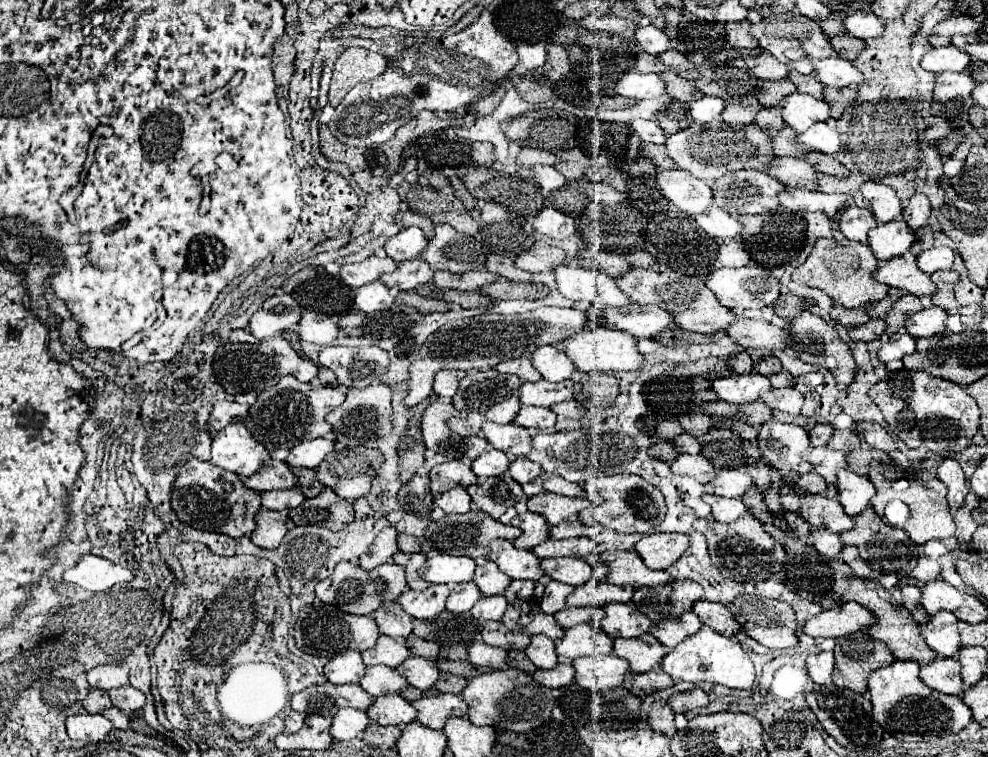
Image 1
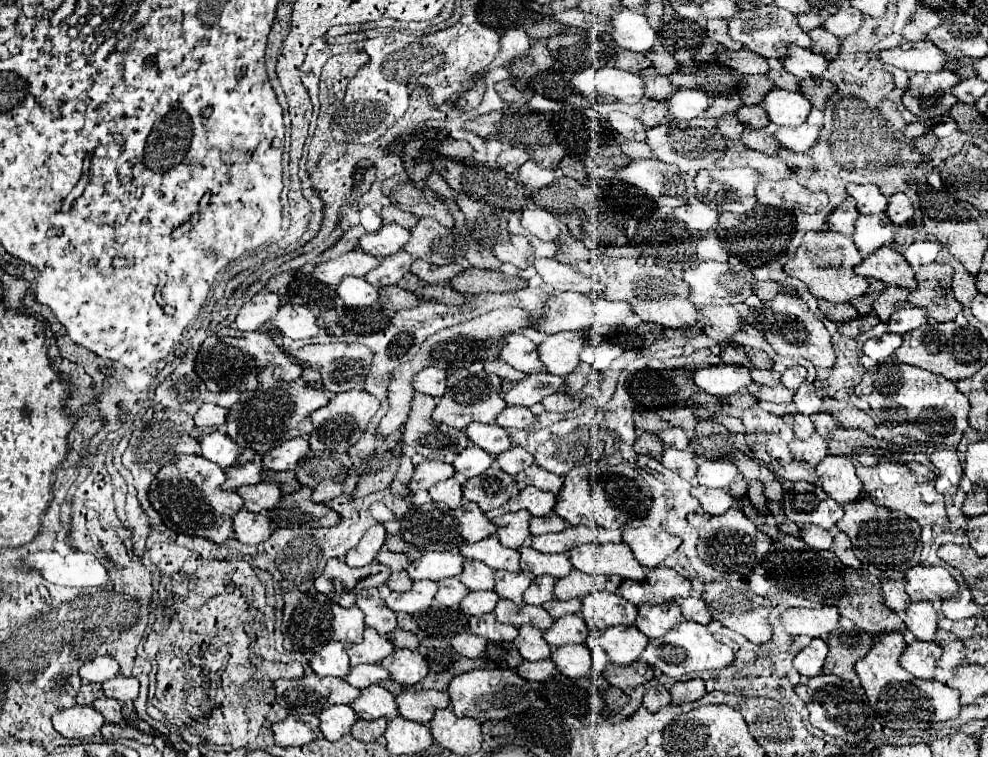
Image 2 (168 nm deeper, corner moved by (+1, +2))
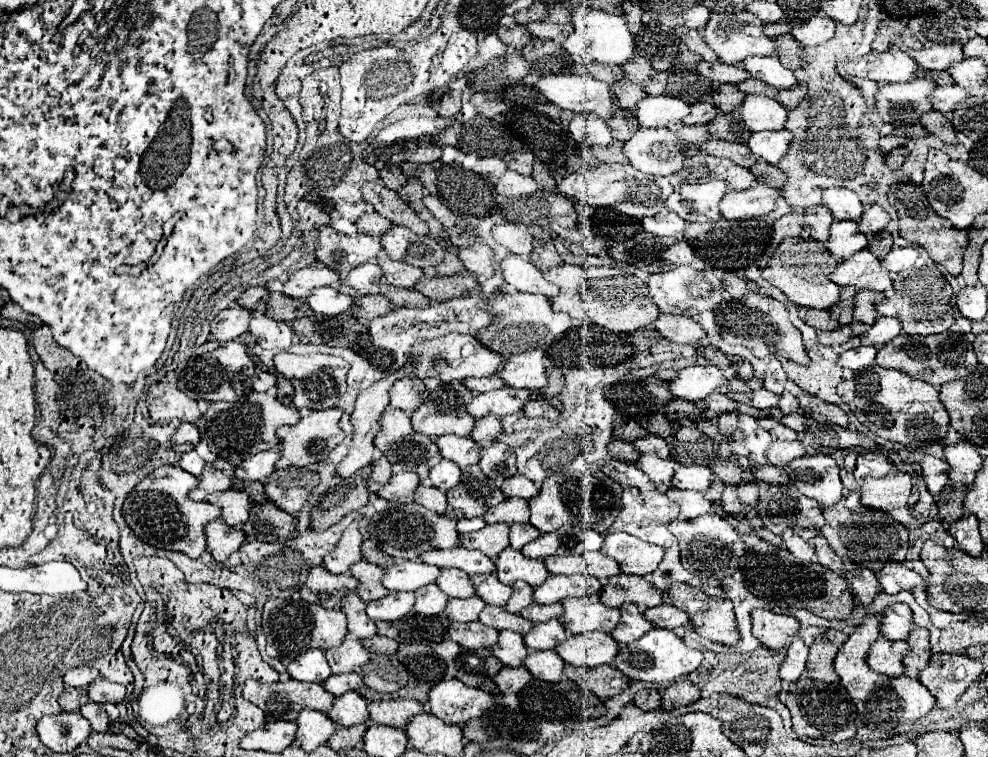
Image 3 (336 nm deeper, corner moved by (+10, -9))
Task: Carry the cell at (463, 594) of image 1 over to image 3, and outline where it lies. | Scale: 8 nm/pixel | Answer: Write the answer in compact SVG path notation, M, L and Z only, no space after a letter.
M428 584L416 590L416 610L422 616L438 616L440 612L444 612L448 604L448 596L436 586L436 584Z

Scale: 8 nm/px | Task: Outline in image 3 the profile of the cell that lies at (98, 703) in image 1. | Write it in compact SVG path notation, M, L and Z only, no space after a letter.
M66 688L60 696L60 706L64 712L78 712L88 702L88 692L84 688Z

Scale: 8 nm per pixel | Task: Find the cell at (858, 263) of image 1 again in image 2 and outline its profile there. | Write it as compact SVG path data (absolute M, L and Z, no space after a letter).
M809 231L795 255L783 265L783 271L789 277L803 281L815 297L831 303L843 303L851 301L853 297L861 297L867 291L867 279L853 273L853 267L861 259L863 255L855 249L855 243L849 237L833 231Z

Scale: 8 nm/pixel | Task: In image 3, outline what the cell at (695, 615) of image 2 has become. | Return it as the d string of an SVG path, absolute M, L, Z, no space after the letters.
M670 604L648 608L644 612L644 616L652 624L656 624L658 628L668 628L668 630L674 630L678 626L688 626L690 624L690 618L686 616L686 612L680 612L678 608L670 606Z

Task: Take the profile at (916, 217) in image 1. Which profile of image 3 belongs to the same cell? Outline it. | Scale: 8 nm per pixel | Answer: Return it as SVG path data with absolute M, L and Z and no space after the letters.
M870 206L864 210L864 216L860 218L858 224L866 236L874 236L890 224L890 216L882 206Z

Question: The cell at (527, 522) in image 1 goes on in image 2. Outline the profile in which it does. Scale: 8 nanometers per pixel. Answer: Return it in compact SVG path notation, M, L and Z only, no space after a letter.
M527 511L505 513L501 517L495 517L495 525L499 529L499 541L503 543L503 547L519 549L523 545L523 541L531 535L529 519L531 519L531 515Z

